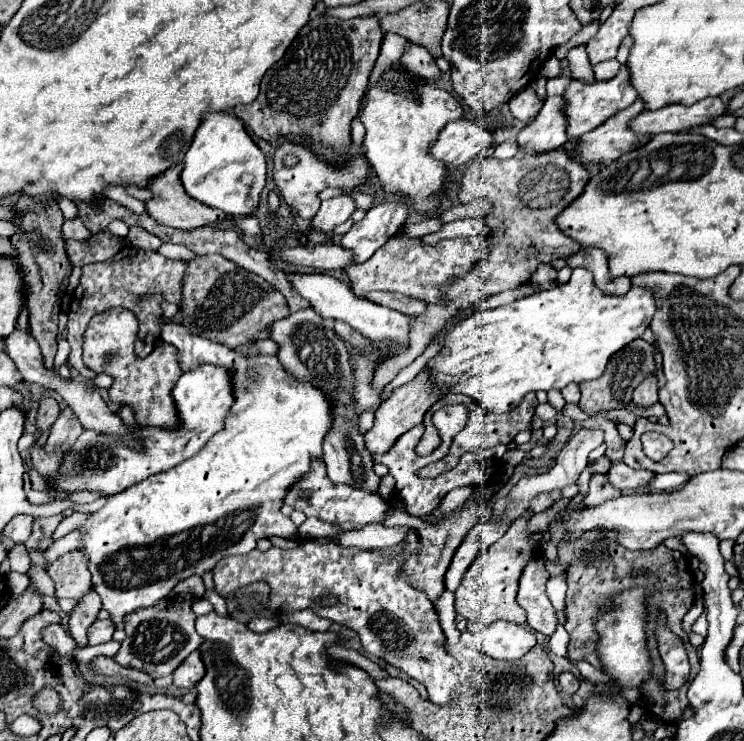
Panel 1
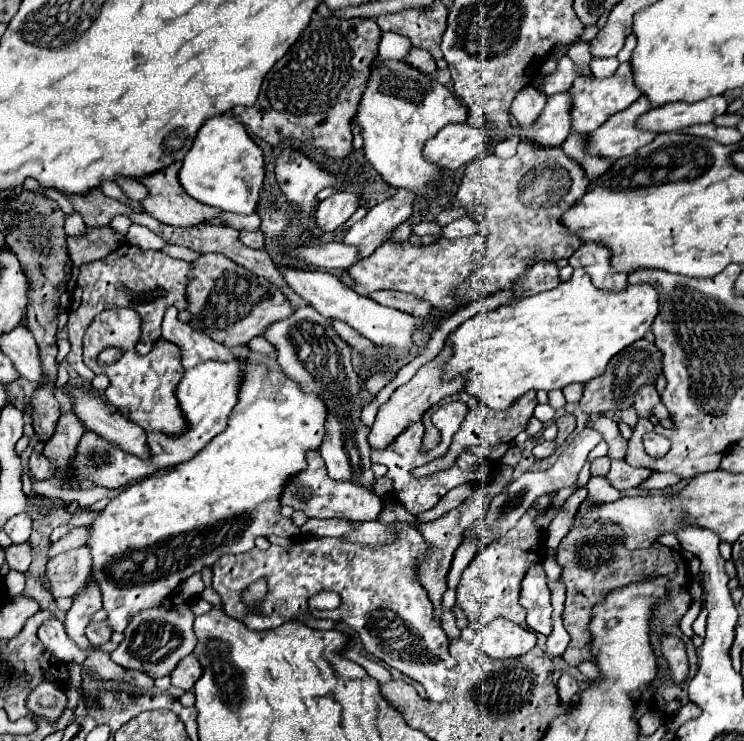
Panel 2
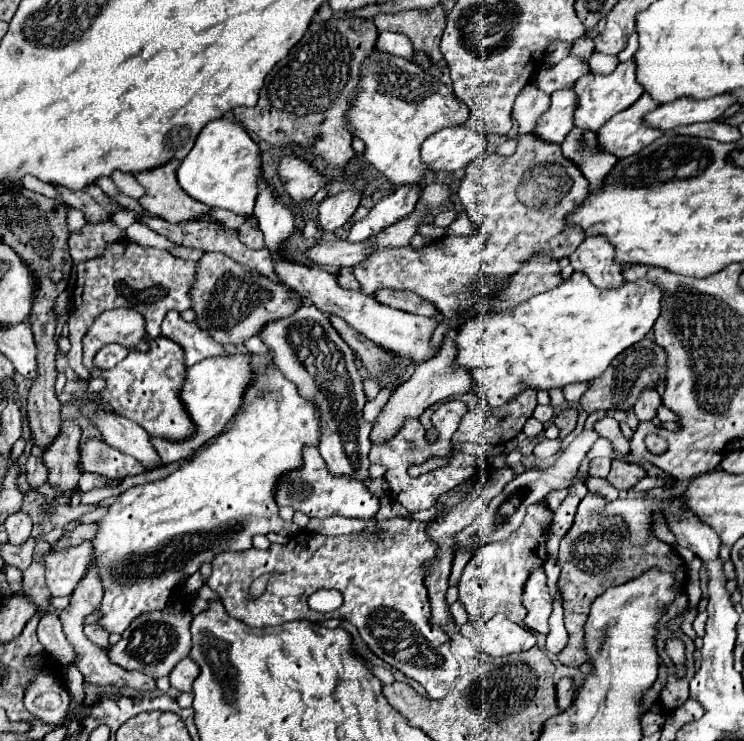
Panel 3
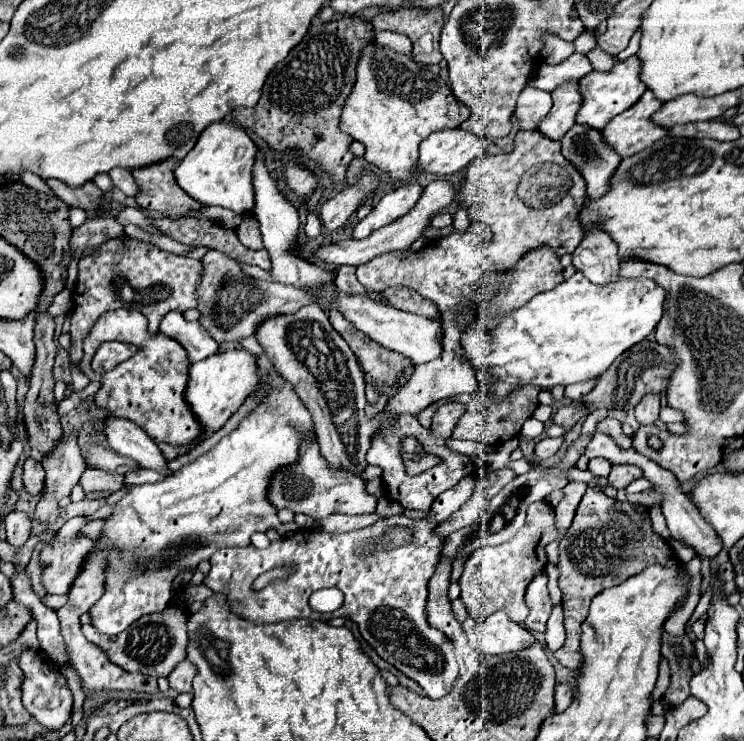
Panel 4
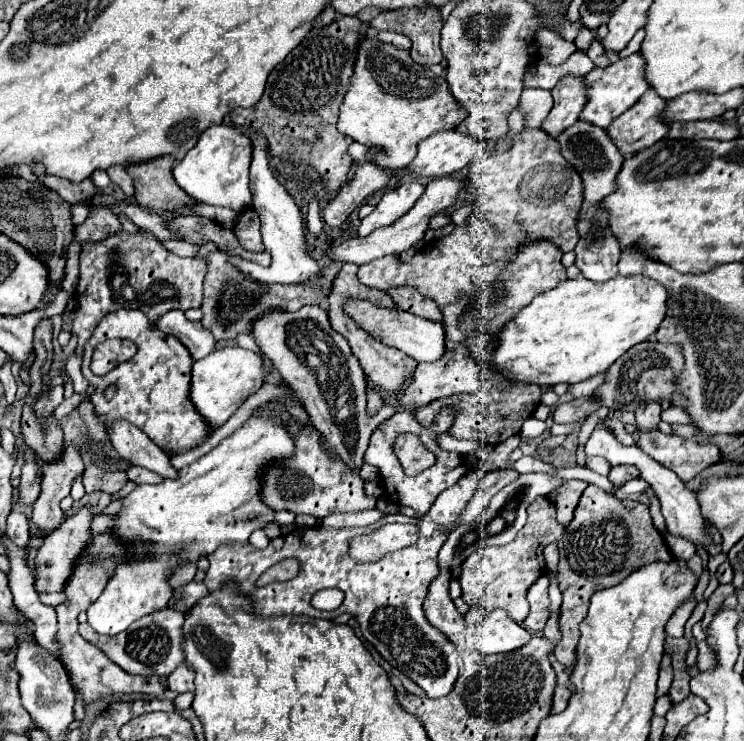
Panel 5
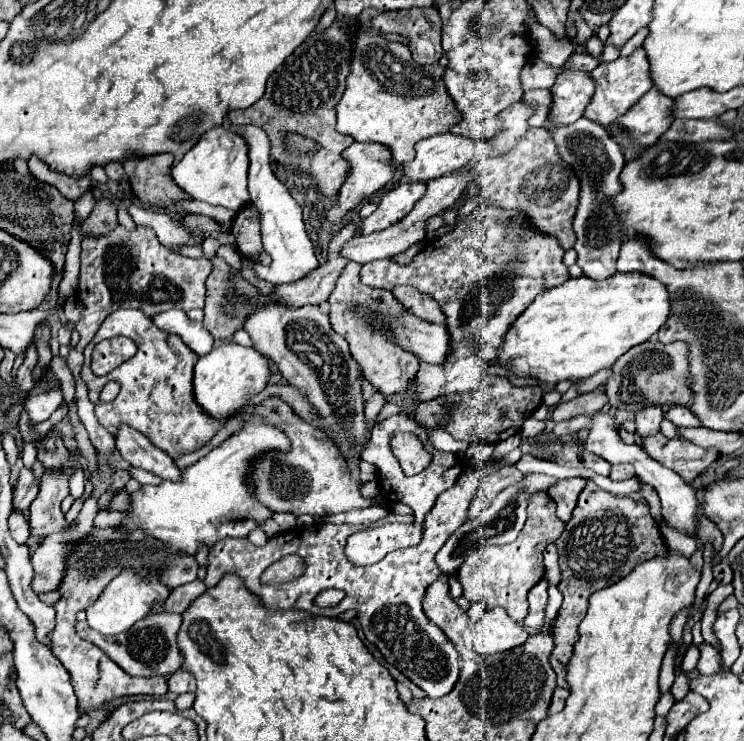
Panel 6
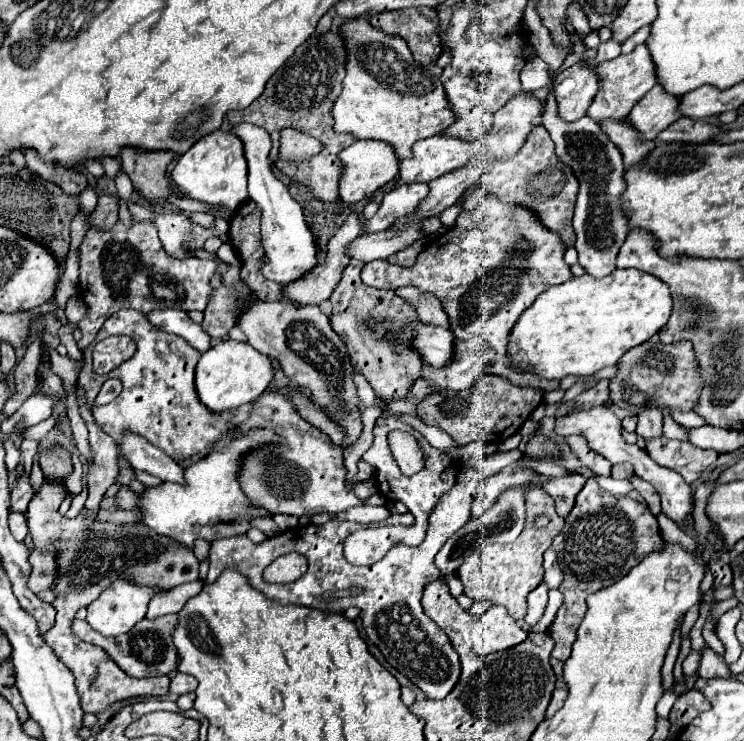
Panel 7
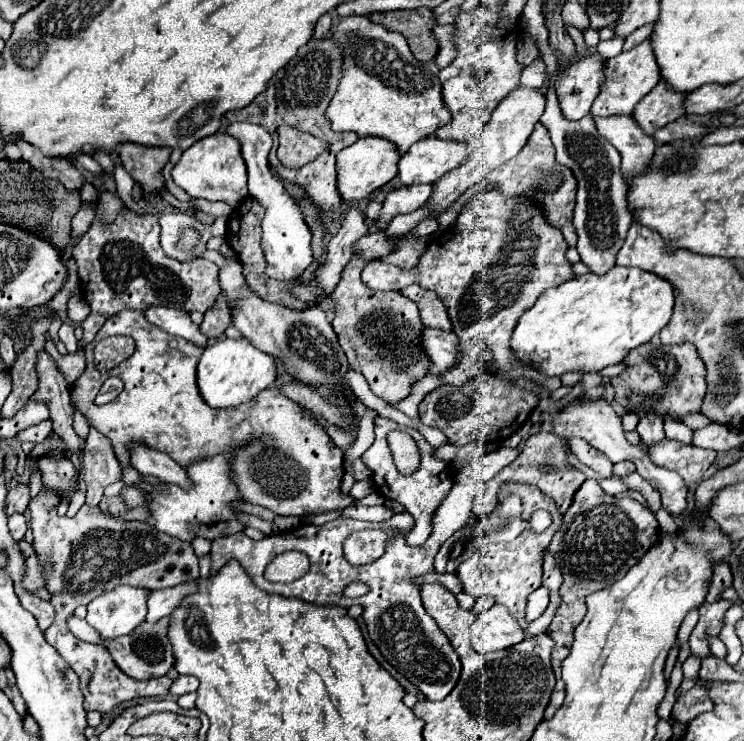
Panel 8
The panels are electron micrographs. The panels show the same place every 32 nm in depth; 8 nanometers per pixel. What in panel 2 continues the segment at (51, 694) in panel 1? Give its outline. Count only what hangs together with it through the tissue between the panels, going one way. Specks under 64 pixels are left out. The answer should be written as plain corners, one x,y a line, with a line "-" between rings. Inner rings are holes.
42,680
26,698
28,708
46,720
58,720
64,712
64,706
68,704
66,694
60,690
60,686
52,680

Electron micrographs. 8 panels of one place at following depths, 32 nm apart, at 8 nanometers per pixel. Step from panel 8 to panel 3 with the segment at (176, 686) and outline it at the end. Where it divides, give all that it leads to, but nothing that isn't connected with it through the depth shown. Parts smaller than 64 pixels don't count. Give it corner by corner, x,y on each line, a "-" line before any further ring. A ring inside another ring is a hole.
190,658
178,662
178,666
170,672
170,686
178,688
180,692
192,692
192,682
198,676
198,666

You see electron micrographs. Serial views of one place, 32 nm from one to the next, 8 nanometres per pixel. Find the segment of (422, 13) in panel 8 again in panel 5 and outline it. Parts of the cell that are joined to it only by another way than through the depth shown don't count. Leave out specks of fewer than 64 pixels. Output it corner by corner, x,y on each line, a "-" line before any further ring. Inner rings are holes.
436,6
380,12
370,22
370,26
376,32
390,30
408,36
412,42
410,54
412,60
416,60
416,64
432,66
432,64
440,64
440,60
444,58
440,52
442,18

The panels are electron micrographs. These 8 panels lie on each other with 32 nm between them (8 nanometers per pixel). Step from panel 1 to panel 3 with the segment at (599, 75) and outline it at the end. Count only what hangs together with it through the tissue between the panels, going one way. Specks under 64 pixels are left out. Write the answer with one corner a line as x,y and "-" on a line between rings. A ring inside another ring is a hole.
592,52
588,62
590,62
592,72
596,72
596,74
610,74
616,68
618,58
616,56
604,56
602,52

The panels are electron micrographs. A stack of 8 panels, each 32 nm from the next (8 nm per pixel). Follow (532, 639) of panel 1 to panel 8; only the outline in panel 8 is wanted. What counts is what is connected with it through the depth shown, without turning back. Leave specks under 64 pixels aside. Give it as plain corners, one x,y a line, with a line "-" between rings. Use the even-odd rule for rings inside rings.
494,604
490,610
476,616
474,624
470,626
470,634
472,644
480,654
504,650
522,642
520,624
500,604

